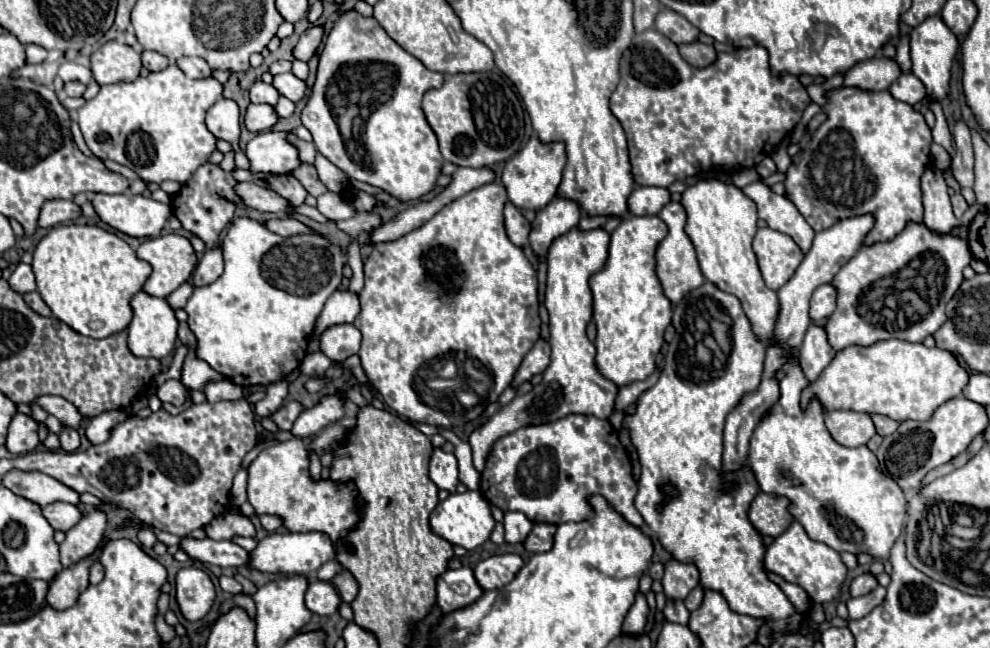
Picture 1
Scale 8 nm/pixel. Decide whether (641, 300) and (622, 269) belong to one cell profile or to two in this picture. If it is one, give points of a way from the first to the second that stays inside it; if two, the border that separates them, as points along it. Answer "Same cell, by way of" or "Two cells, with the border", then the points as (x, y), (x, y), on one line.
Same cell, by way of (634, 290)

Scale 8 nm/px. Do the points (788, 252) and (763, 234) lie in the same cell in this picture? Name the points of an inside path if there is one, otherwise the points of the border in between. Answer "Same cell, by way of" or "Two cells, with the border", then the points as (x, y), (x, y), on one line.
Same cell, by way of (777, 240)

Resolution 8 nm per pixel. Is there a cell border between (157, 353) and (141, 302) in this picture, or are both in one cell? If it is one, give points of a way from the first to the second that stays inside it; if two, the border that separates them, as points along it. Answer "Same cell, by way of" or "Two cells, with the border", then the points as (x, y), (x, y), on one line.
Same cell, by way of (153, 336)

